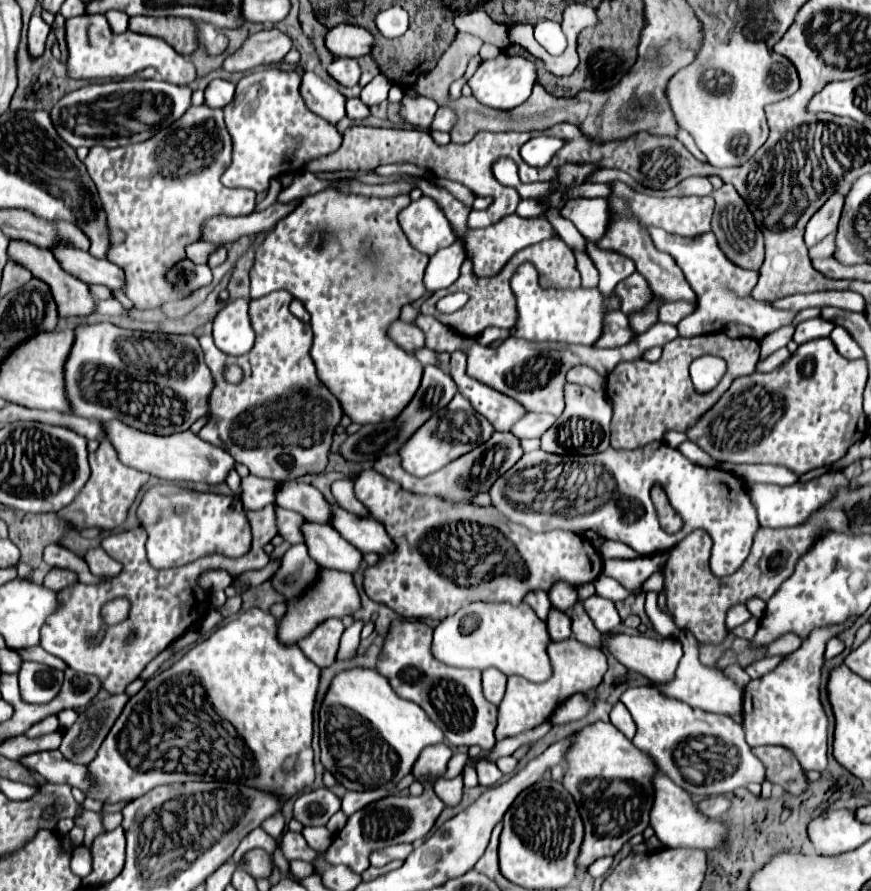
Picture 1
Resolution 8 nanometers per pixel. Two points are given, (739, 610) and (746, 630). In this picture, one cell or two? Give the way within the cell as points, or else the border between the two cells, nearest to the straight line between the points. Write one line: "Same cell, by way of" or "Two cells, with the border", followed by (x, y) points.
Two cells, with the border (728, 629), (734, 629), (734, 627), (738, 627), (738, 625), (745, 623), (746, 621), (748, 621), (748, 619), (751, 619), (752, 617)

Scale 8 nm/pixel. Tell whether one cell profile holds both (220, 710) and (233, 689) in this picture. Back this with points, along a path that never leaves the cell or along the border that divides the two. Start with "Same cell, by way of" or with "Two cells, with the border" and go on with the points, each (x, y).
Same cell, by way of (220, 696)

